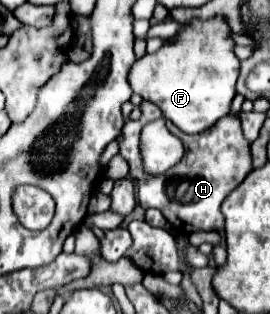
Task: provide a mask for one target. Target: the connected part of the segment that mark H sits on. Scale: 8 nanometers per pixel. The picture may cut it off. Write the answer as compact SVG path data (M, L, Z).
M142 102L140 110L142 110L140 120L128 120L122 128L122 140L120 140L120 154L126 158L130 166L130 176L138 184L140 206L144 210L158 208L164 214L164 218L182 234L192 234L196 230L216 230L216 232L224 230L221 204L252 170L250 144L242 136L240 118L238 116L220 118L210 130L200 134L186 134L180 128L176 128L170 120L166 120L168 130L184 142L186 154L182 162L172 170L168 170L164 176L146 176L142 170L142 160L138 150L140 130L150 120L162 118L162 112L156 104L150 102Z

